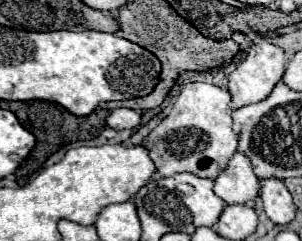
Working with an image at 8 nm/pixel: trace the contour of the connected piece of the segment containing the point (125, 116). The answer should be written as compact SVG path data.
M114 109L108 119L108 127L122 131L122 129L136 129L140 125L140 113L134 109Z

